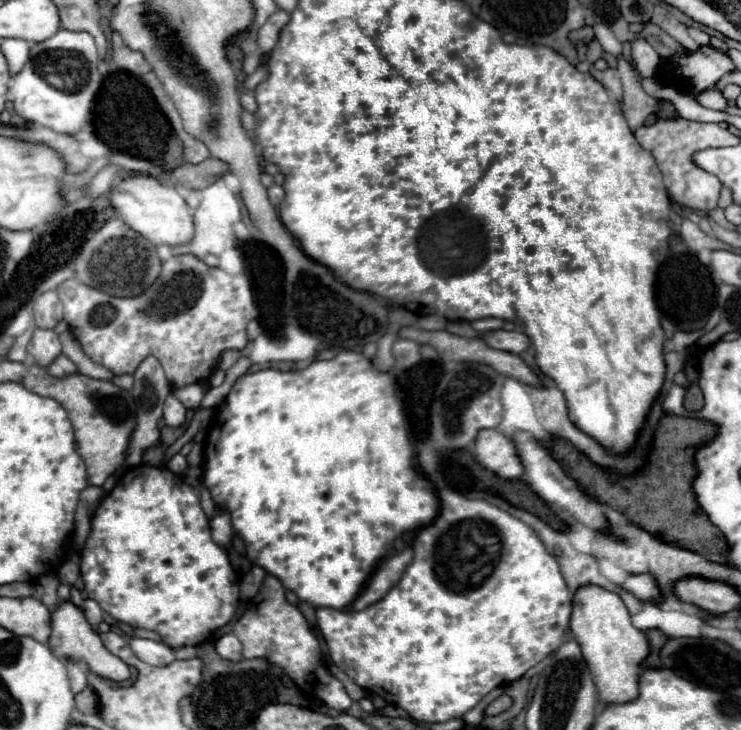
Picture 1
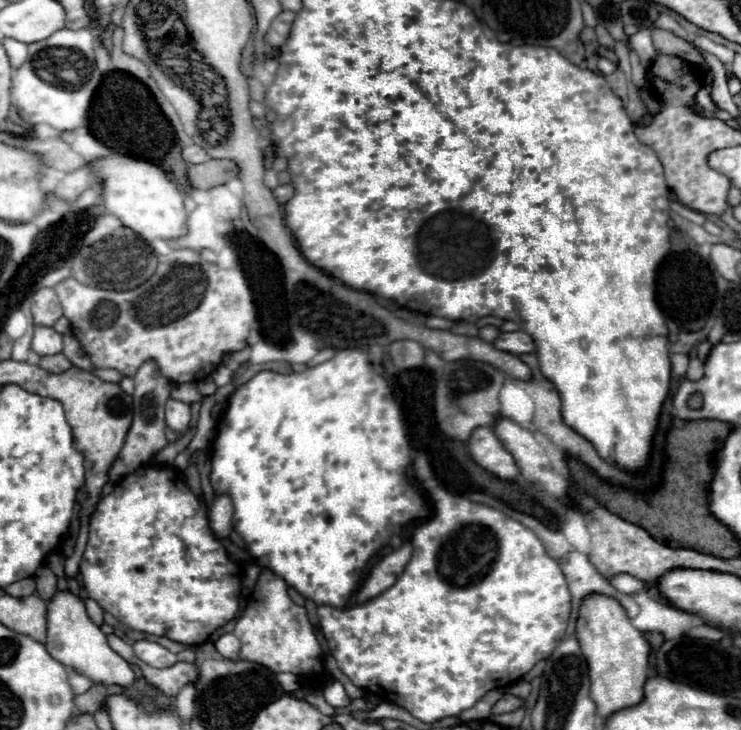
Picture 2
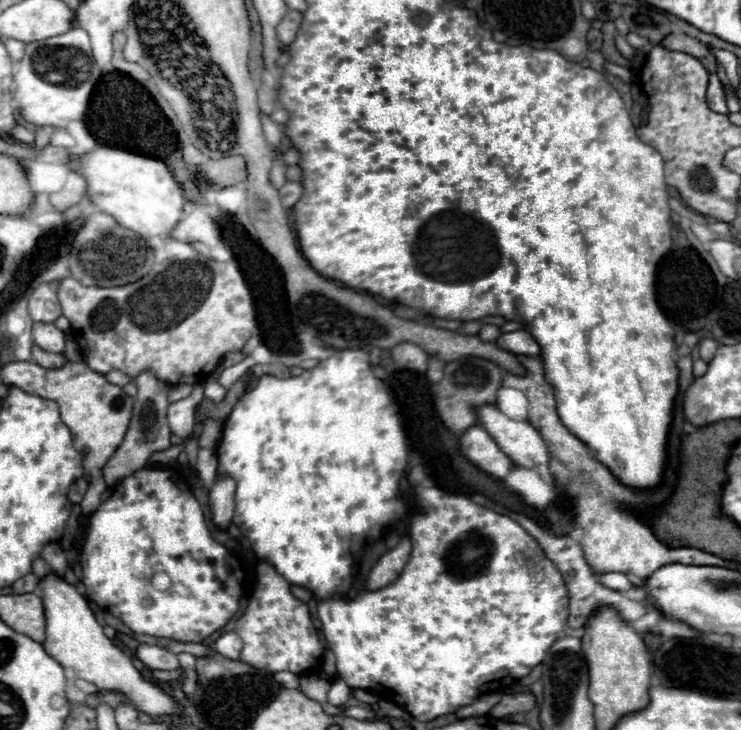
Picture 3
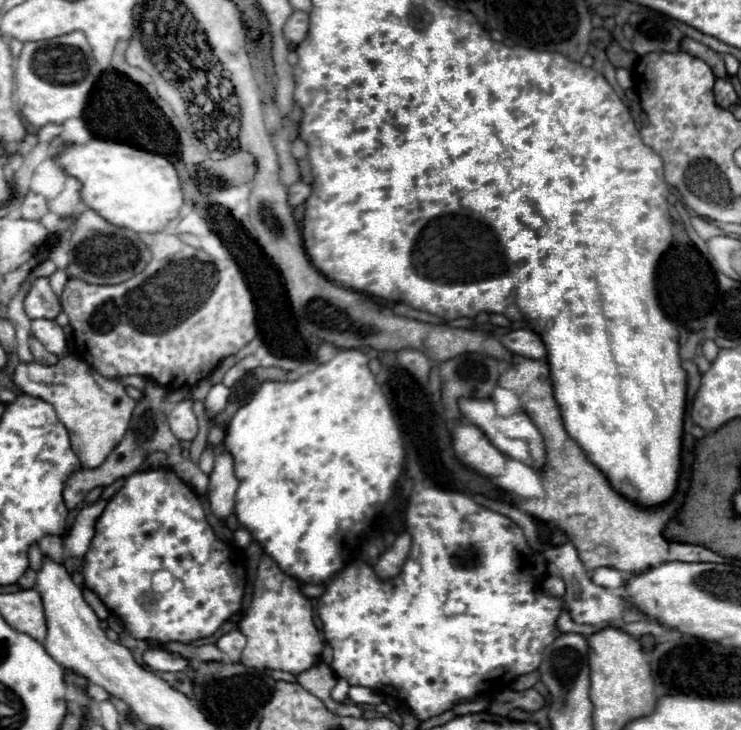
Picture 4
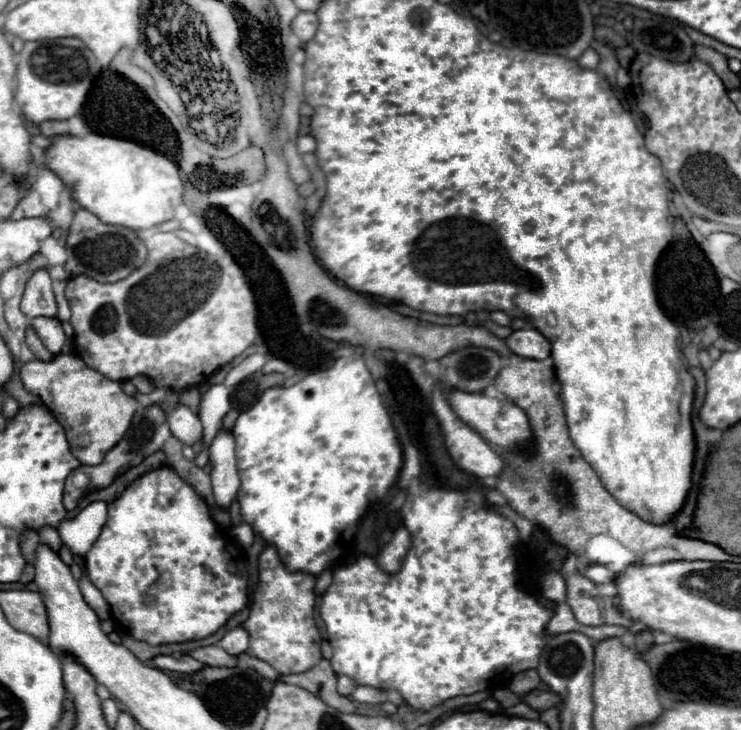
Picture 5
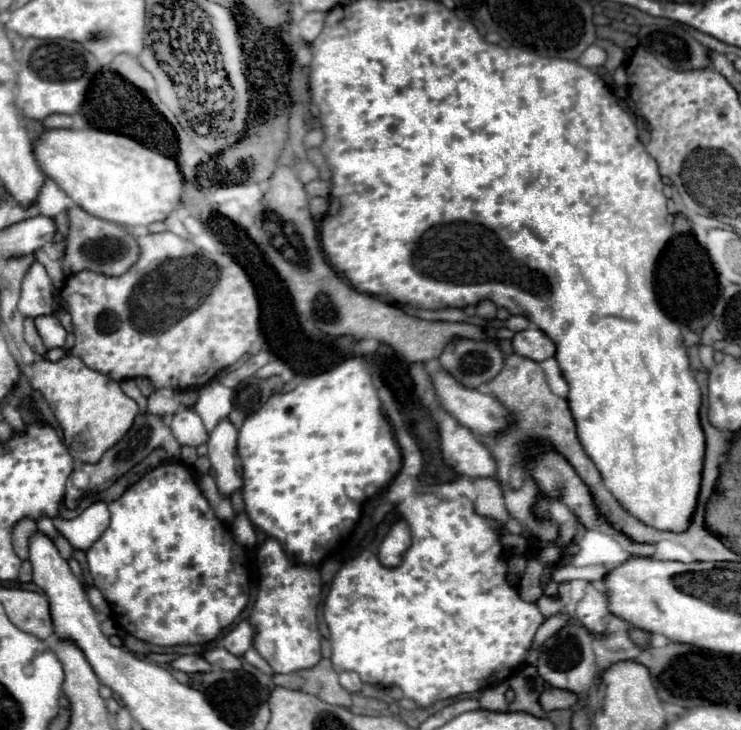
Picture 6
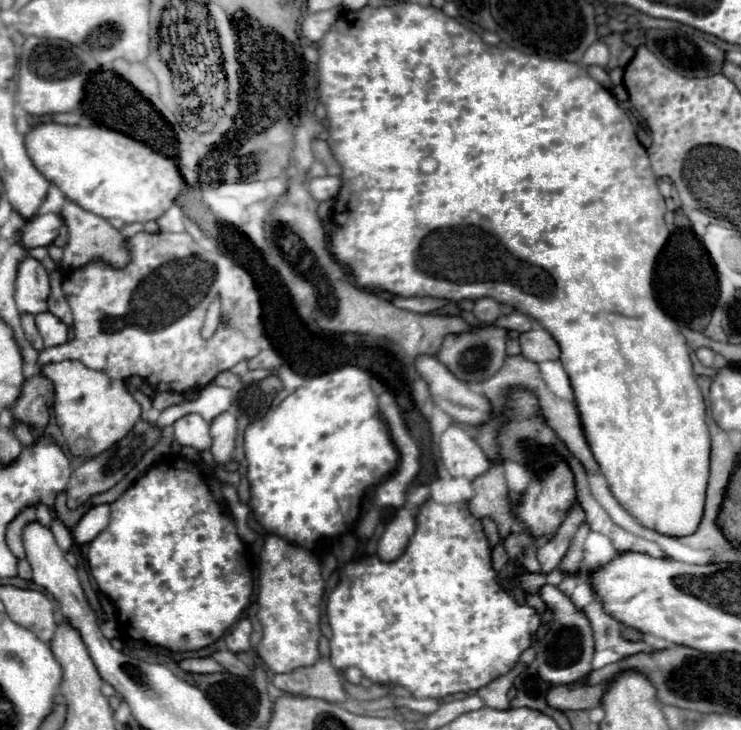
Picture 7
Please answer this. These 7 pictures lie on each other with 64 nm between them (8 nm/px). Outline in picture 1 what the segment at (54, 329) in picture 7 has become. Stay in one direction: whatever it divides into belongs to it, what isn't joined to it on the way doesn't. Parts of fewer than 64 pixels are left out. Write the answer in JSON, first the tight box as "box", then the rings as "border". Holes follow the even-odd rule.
{"box":[28,328,60,366],"border":[[[36,328],[28,344],[28,352],[40,366],[48,366],[60,354],[60,338],[54,330]]]}

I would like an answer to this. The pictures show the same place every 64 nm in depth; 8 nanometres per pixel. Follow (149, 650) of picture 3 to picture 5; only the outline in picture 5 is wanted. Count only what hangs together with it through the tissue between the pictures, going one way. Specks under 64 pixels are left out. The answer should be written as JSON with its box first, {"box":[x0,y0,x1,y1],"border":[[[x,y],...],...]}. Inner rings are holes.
{"box":[154,654,204,674],"border":[[[182,654],[182,656],[156,656],[154,666],[158,666],[160,670],[172,670],[172,672],[182,672],[182,674],[192,674],[204,668],[202,662],[198,662],[196,658],[192,658],[190,654]]]}

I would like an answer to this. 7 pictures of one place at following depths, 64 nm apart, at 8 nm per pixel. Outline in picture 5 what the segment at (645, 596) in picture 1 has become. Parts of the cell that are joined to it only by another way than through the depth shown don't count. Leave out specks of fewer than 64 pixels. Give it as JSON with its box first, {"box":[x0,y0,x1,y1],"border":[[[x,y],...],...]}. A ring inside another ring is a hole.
{"box":[582,564,616,584],"border":[[[590,564],[590,566],[586,566],[586,568],[582,570],[582,574],[584,574],[586,578],[590,578],[592,582],[596,582],[596,584],[600,584],[600,582],[614,582],[614,578],[616,578],[614,572],[610,572],[606,566],[600,566],[600,564]]]}

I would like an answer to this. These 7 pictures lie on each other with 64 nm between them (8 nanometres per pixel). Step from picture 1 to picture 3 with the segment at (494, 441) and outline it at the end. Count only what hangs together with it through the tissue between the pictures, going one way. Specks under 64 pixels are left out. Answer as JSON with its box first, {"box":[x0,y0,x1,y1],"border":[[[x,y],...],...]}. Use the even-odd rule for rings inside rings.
{"box":[460,428,512,478],"border":[[[468,428],[460,438],[462,454],[480,470],[494,478],[504,478],[512,468],[512,460],[496,446],[496,442],[480,428]]]}

